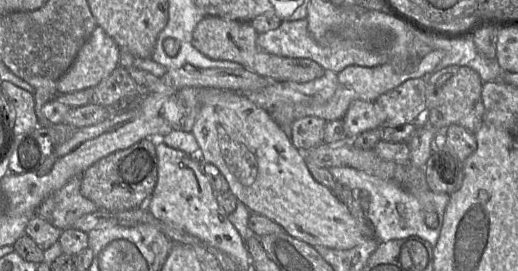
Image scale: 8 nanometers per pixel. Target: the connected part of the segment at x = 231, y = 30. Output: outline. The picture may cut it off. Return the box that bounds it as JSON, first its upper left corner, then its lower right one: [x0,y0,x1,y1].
[192,17,325,83]

